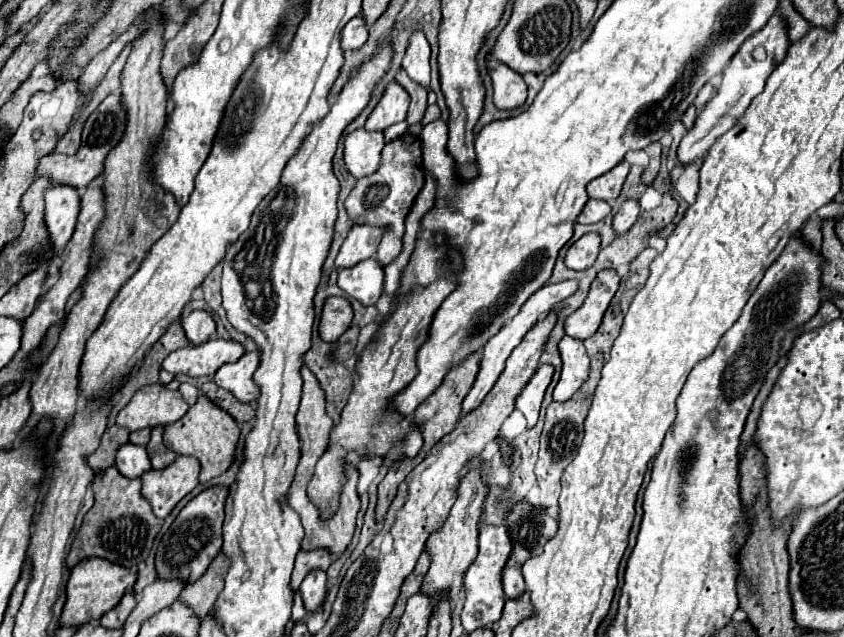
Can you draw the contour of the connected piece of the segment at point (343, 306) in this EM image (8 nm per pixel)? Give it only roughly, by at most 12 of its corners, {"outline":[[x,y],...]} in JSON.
{"outline":[[329,297],[319,335],[337,341],[351,325],[353,309],[345,297]]}

